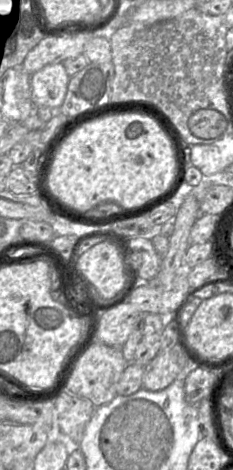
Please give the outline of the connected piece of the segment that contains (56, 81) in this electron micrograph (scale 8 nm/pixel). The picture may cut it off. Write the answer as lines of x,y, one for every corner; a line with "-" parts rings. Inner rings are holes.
62,63
47,65
34,73
30,77
30,86
35,109
59,109
69,80

